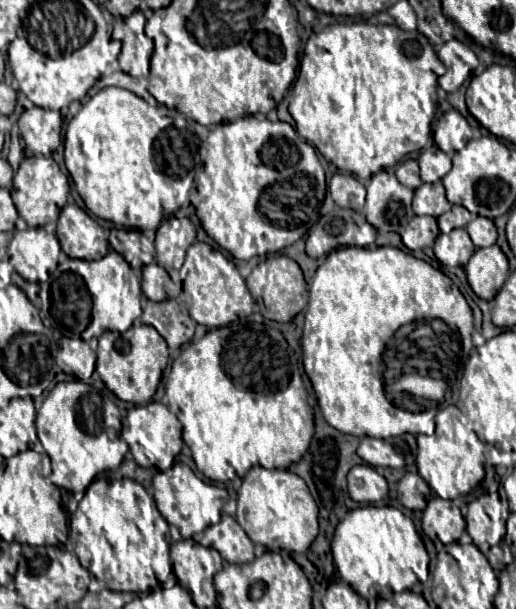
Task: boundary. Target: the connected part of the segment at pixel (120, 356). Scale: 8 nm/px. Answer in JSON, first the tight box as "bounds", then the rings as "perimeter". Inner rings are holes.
{"bounds":[96,325,168,405],"perimeter":[[[132,325],[124,333],[106,331],[98,339],[98,361],[96,371],[106,387],[122,401],[130,401],[136,405],[148,403],[162,379],[162,371],[168,365],[168,345],[152,325]]]}

